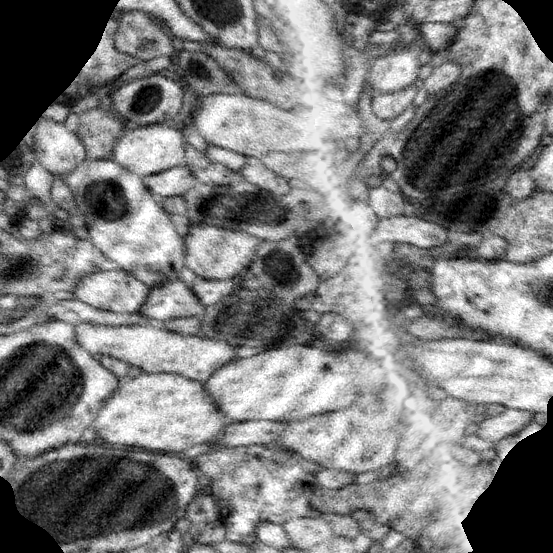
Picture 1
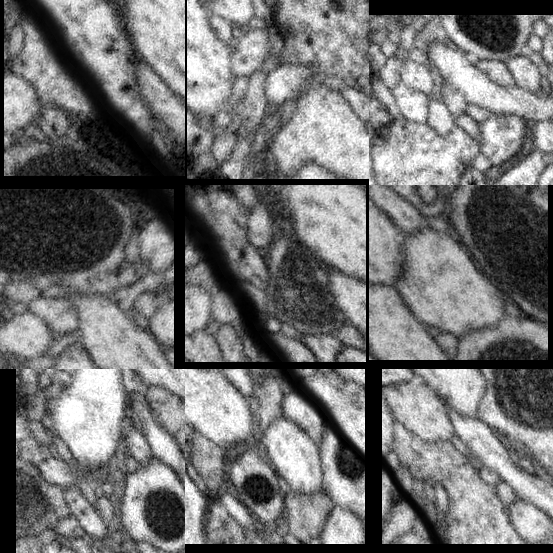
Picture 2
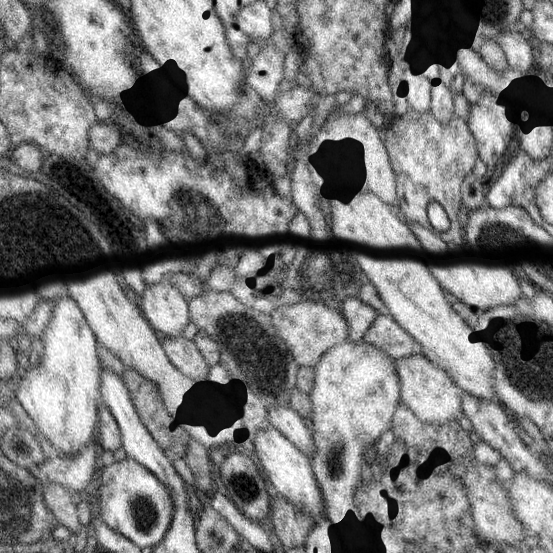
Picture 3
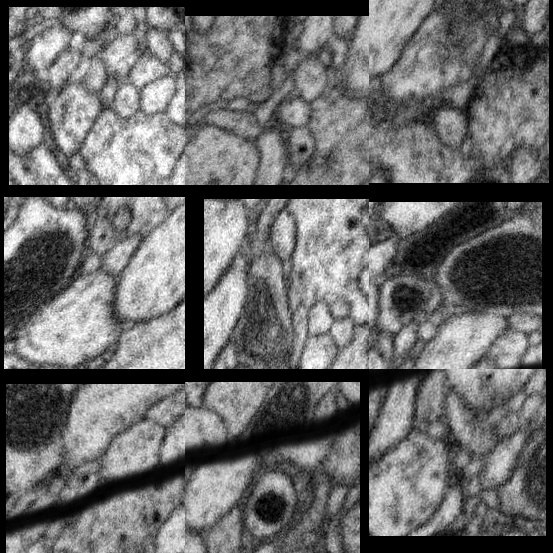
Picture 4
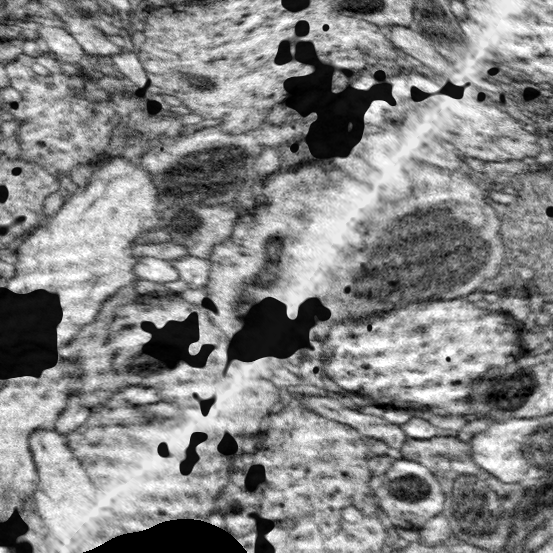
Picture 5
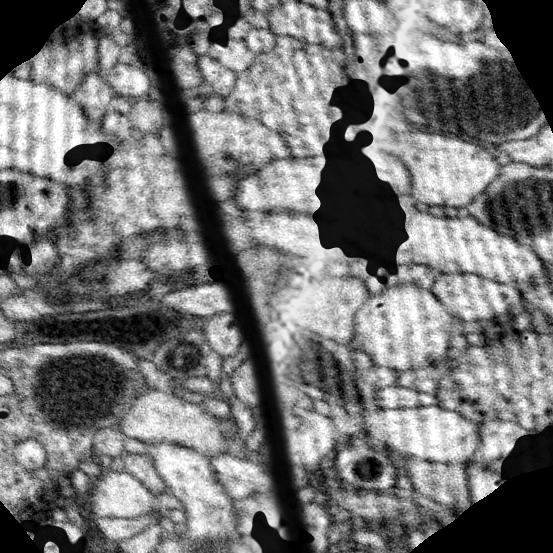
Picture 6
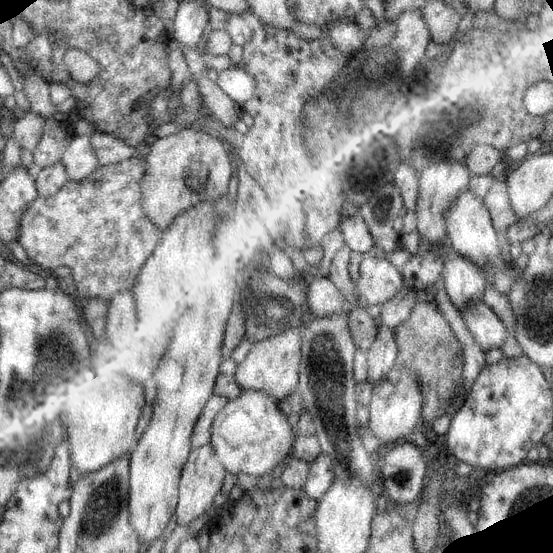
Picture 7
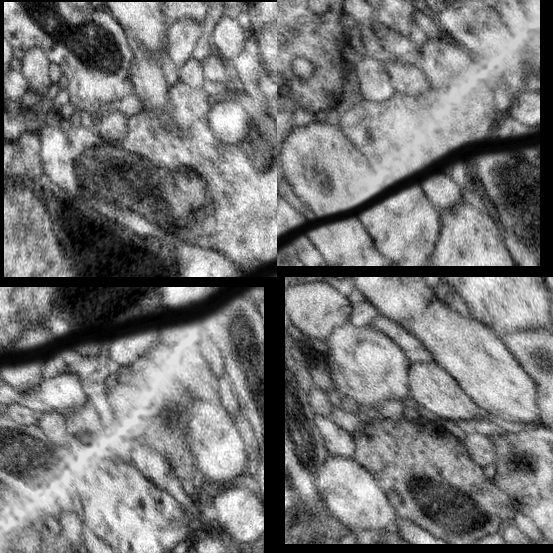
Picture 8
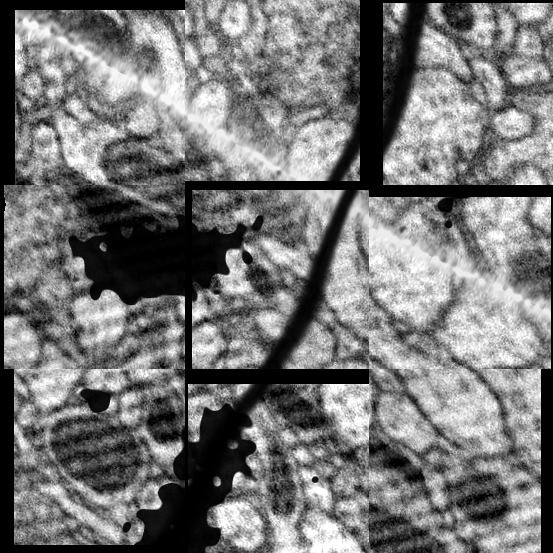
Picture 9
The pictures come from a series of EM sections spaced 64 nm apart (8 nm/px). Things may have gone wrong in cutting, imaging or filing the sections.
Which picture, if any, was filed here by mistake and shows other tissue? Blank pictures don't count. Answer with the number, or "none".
5

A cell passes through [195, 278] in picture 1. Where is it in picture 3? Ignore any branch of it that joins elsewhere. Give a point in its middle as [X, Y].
[360, 317]

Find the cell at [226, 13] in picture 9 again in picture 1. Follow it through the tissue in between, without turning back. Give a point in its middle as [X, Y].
[511, 421]

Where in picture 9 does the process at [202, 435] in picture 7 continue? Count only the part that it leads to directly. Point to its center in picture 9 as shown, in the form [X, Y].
[386, 378]

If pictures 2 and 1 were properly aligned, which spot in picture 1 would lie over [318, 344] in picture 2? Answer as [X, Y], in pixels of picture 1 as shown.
[209, 293]

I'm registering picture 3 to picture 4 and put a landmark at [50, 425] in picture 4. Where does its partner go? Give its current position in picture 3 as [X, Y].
[514, 372]

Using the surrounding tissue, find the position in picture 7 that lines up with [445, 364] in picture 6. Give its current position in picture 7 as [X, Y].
[270, 486]

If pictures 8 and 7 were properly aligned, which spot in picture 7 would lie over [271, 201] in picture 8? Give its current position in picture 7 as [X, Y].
[261, 154]

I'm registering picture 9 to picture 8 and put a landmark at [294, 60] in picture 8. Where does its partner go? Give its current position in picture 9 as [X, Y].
[324, 56]

